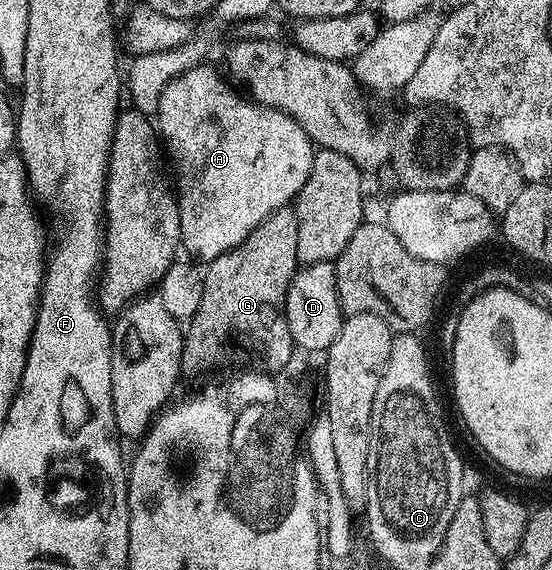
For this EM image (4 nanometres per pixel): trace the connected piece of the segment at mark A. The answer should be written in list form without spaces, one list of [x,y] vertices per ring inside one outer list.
[[[206,65],[191,67],[170,80],[154,115],[167,157],[176,161],[174,186],[180,204],[183,253],[204,264],[242,244],[263,218],[295,199],[302,184],[306,184],[306,176],[310,176],[314,153],[313,142],[289,114],[253,102],[243,93],[235,94],[233,83],[221,71],[220,75],[214,67]]]

